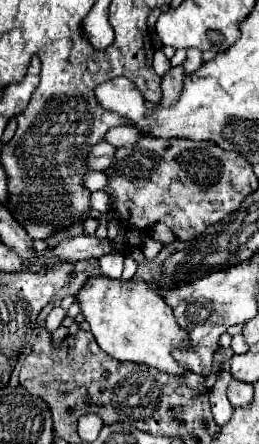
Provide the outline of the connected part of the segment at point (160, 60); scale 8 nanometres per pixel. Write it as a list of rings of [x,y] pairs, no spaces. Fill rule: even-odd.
[[[161,49],[155,51],[155,57],[153,57],[153,69],[163,77],[165,73],[169,73],[171,69],[171,61],[165,57],[165,53]]]

